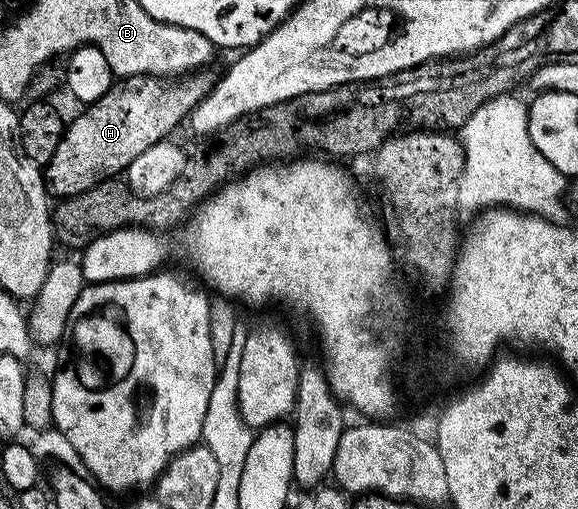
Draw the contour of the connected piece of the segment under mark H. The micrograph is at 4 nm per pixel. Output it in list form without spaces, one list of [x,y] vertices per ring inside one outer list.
[[[196,69],[174,82],[164,81],[157,75],[128,75],[112,82],[111,88],[87,107],[75,120],[66,124],[61,145],[57,145],[57,153],[45,165],[45,186],[52,196],[70,197],[85,193],[91,187],[96,187],[105,179],[122,176],[140,153],[145,153],[149,145],[157,145],[168,138],[167,135],[179,122],[186,120],[203,98],[215,88],[216,72],[211,69]]]

